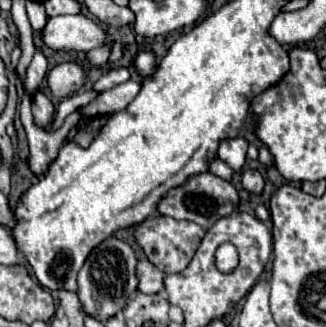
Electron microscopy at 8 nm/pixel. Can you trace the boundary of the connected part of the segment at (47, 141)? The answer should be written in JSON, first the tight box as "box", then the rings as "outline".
{"box":[19,87,79,177],"outline":[[[23,87],[23,97],[21,97],[21,107],[19,107],[19,117],[21,117],[21,123],[25,127],[25,133],[27,133],[27,139],[29,139],[29,149],[31,149],[31,155],[29,155],[29,169],[35,177],[45,177],[47,171],[49,171],[49,165],[57,159],[59,155],[59,149],[69,133],[69,127],[79,121],[79,111],[71,113],[67,119],[65,119],[65,125],[57,131],[57,135],[51,135],[47,133],[45,129],[37,127],[35,121],[33,121],[33,113],[31,113],[31,95],[27,91],[27,87]]]}

